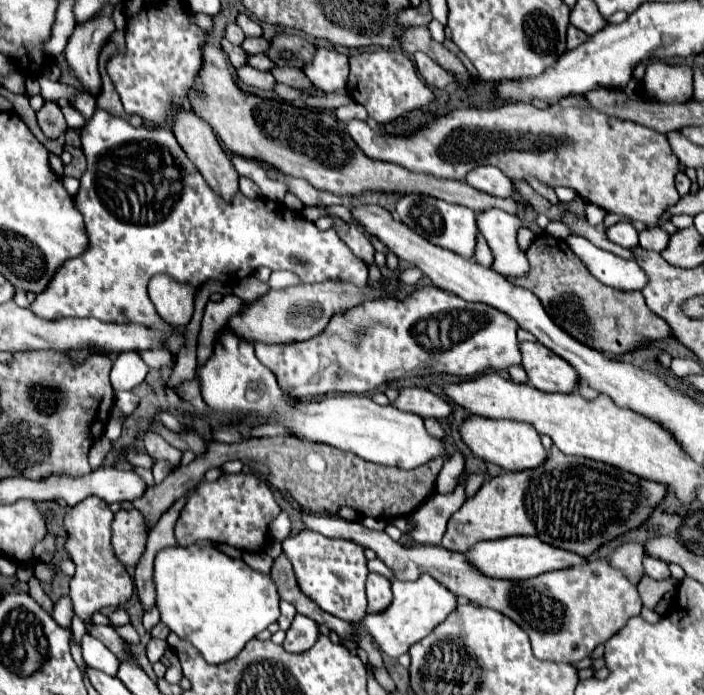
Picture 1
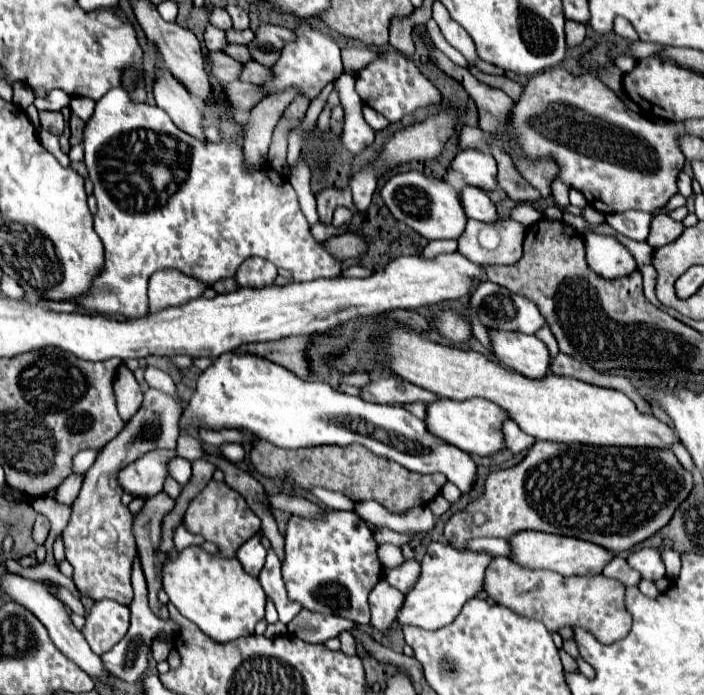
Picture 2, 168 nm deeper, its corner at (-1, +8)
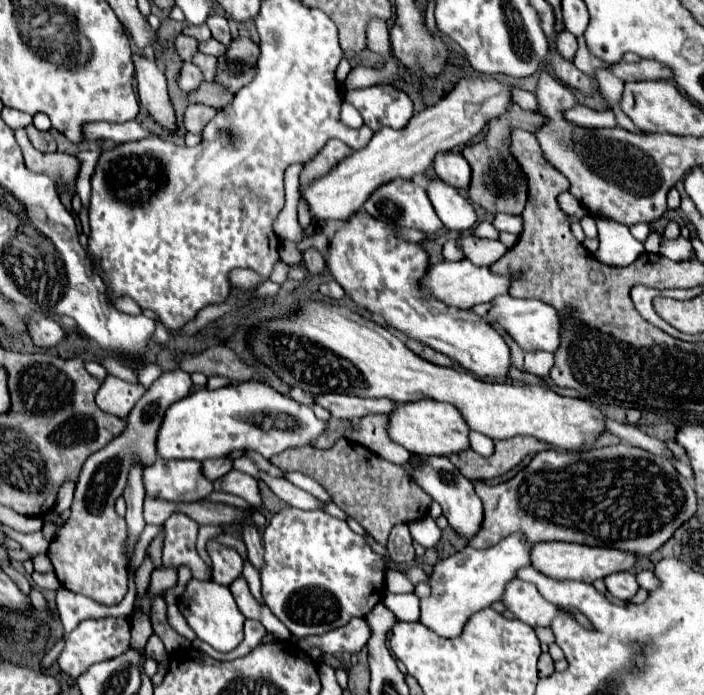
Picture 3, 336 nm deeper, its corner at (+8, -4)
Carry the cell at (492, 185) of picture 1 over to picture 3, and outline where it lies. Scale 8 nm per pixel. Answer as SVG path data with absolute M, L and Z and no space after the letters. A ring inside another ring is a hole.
M439 152L439 156L435 156L435 160L433 160L433 168L435 168L437 178L441 178L445 184L459 188L459 190L469 188L471 168L461 154Z

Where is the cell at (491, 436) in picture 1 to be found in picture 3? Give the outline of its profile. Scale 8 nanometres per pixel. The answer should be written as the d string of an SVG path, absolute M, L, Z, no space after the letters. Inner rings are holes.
M417 400L411 404L395 404L391 414L387 414L387 434L389 438L409 450L411 454L423 456L445 456L451 452L461 452L469 448L469 428L461 418L459 410L451 404L435 402L435 400Z

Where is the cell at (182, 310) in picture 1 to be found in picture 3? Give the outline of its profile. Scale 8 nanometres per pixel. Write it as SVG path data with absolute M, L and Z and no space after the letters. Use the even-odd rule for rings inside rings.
M121 296L121 298L115 298L113 300L113 306L117 308L117 310L121 310L121 312L125 312L125 314L141 314L141 308L131 300L131 298L127 298L127 296Z

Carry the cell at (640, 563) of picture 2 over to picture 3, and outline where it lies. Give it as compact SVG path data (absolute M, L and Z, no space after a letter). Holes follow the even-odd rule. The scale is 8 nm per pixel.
M617 572L617 574L609 574L607 578L603 578L607 590L619 598L619 600L627 600L631 598L637 590L639 590L639 584L635 580L635 574L633 572Z

